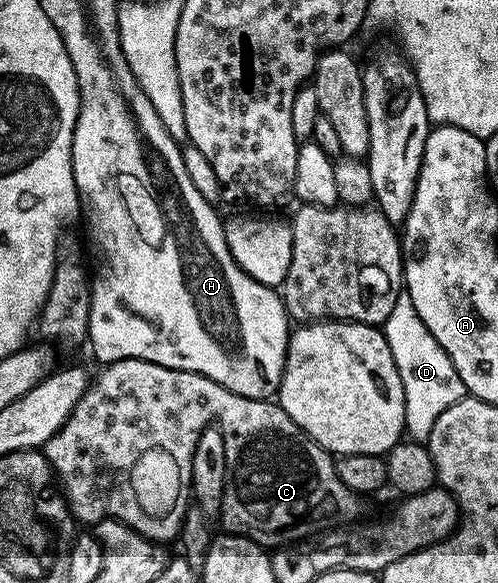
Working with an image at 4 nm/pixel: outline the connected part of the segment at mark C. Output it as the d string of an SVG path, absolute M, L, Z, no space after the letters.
M128 358L102 365L100 369L63 428L43 447L45 457L62 484L70 510L80 523L96 524L113 518L158 544L174 541L180 535L182 520L191 505L189 485L195 440L214 423L223 432L223 444L227 444L227 488L219 522L229 529L226 531L230 535L250 538L262 548L276 548L346 525L360 515L357 513L361 510L362 499L351 492L337 474L331 474L331 502L325 506L325 516L301 518L301 510L313 506L317 486L321 486L317 464L319 468L323 466L321 470L329 470L335 465L335 458L315 439L304 434L276 401L239 396L202 374L163 368L163 364L151 364L147 360Z

